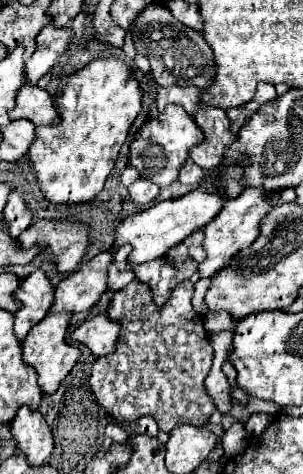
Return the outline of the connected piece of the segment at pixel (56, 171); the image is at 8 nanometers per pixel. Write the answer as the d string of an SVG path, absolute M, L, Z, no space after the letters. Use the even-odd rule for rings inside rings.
M98 58L98 60L92 60L86 68L74 72L72 76L68 76L66 86L60 86L58 94L54 96L54 106L56 106L56 110L60 112L60 124L54 124L52 128L48 128L48 126L36 126L36 140L34 140L32 146L28 148L28 158L30 158L30 162L32 162L32 170L36 172L36 180L38 180L38 184L40 184L40 192L42 192L42 196L44 196L48 202L52 202L52 204L84 204L84 202L92 202L92 200L98 196L98 192L102 190L102 186L104 186L104 182L106 182L106 178L108 178L108 174L110 174L110 170L114 168L114 164L116 164L116 160L118 160L118 152L120 152L122 144L126 142L128 130L130 130L132 122L136 120L136 116L138 116L138 112L140 112L140 108L142 108L140 98L142 98L142 94L140 94L140 84L138 84L136 76L134 76L132 70L124 64L124 60L118 60L118 58Z

